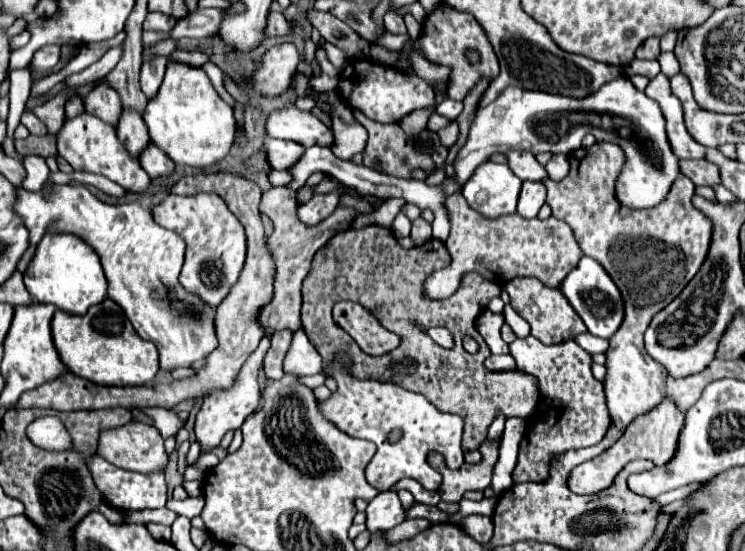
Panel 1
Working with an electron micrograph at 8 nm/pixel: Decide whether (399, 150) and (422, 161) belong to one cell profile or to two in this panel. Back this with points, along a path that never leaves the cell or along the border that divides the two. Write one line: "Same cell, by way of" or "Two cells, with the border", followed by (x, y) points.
Same cell, by way of (411, 155)

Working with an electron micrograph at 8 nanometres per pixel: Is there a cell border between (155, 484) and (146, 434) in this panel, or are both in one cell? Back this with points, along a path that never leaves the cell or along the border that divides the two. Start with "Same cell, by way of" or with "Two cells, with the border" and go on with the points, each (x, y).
Two cells, with the border (97, 452), (109, 463), (127, 471), (152, 474), (152, 472), (164, 470)

